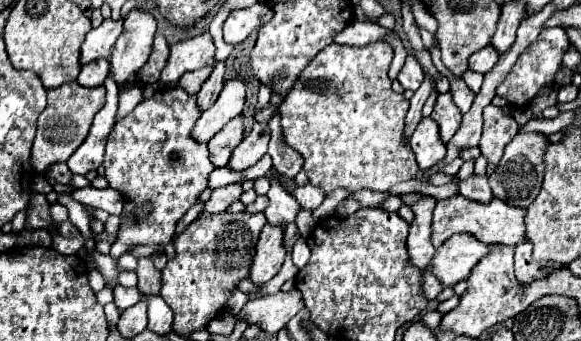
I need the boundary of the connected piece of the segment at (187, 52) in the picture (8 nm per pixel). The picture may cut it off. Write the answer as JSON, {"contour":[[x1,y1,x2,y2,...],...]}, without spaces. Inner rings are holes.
{"contour":[[202,31,192,39,174,43,170,47,170,57,162,69,160,83,166,87,174,87,186,71,196,71,206,65,214,65,214,53,216,47,208,31]]}

